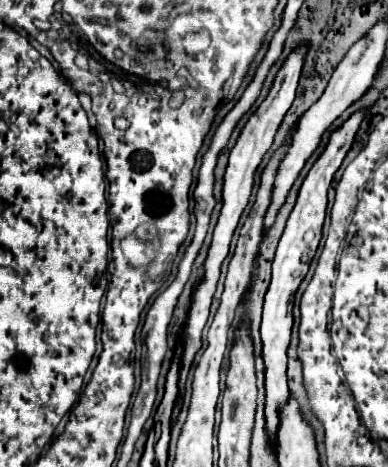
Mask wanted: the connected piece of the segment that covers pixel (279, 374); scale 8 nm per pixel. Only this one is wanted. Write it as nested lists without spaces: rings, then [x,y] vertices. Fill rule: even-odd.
[[[366,109],[356,111],[354,115],[350,115],[328,139],[328,145],[324,147],[324,151],[320,153],[320,157],[316,159],[316,163],[312,165],[312,169],[308,171],[300,191],[298,191],[298,201],[288,217],[284,235],[280,239],[280,245],[276,249],[276,257],[272,263],[272,281],[264,299],[264,313],[262,313],[262,327],[260,327],[260,335],[262,335],[262,359],[264,359],[264,387],[266,387],[266,407],[264,407],[264,415],[266,415],[266,433],[268,433],[268,443],[270,447],[276,451],[278,449],[278,427],[280,427],[280,405],[288,403],[290,397],[290,389],[286,385],[286,361],[288,361],[288,345],[290,345],[290,335],[292,335],[292,307],[294,307],[294,293],[298,289],[298,285],[302,283],[306,271],[308,271],[308,263],[314,257],[314,251],[320,243],[320,235],[322,235],[322,223],[326,217],[326,193],[328,187],[332,183],[334,173],[338,171],[338,167],[342,165],[346,153],[350,151],[356,131],[360,129],[360,123],[366,115]],[[308,255],[308,259],[304,261],[302,257]]]

